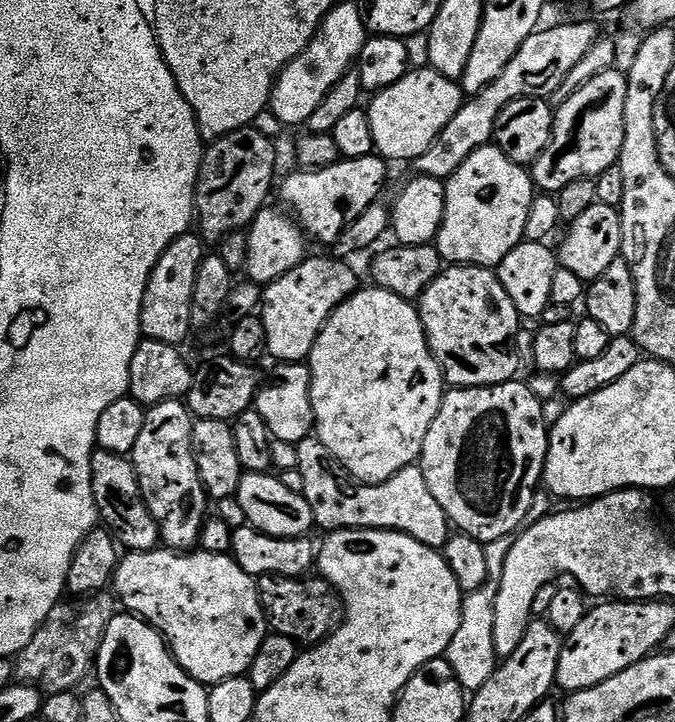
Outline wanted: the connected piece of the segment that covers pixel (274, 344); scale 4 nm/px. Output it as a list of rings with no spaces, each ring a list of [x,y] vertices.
[[[329,256],[306,258],[294,270],[282,274],[282,278],[263,289],[258,317],[265,328],[267,355],[272,355],[273,361],[282,364],[307,361],[332,311],[358,291],[356,272],[348,265],[351,263]]]

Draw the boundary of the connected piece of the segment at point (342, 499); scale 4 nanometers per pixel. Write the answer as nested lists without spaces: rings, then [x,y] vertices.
[[[318,438],[303,440],[301,444],[295,445],[294,452],[294,466],[302,474],[302,492],[306,502],[310,502],[317,529],[324,528],[323,531],[329,533],[343,528],[381,528],[387,532],[401,532],[437,550],[443,550],[448,545],[450,521],[442,506],[438,506],[438,498],[430,494],[430,486],[426,486],[424,472],[419,466],[403,468],[401,472],[394,474],[394,478],[381,484],[361,484],[341,468],[340,461],[334,458],[334,454],[330,454],[330,450],[326,450],[326,446]]]

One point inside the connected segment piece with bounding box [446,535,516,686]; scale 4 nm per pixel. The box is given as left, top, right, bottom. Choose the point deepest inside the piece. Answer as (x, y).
(472, 655)

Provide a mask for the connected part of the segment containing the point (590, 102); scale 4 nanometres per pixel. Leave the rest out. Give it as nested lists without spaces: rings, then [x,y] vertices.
[[[619,70],[611,71],[590,77],[555,109],[550,142],[530,165],[533,185],[541,193],[558,193],[570,182],[590,180],[617,167],[624,141],[628,78]]]

